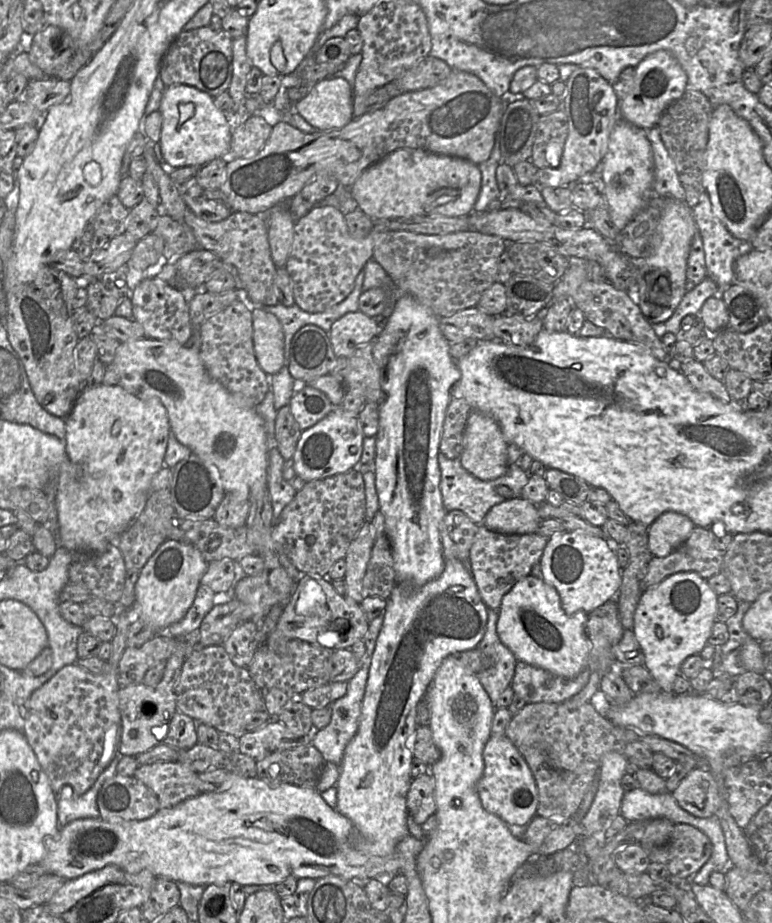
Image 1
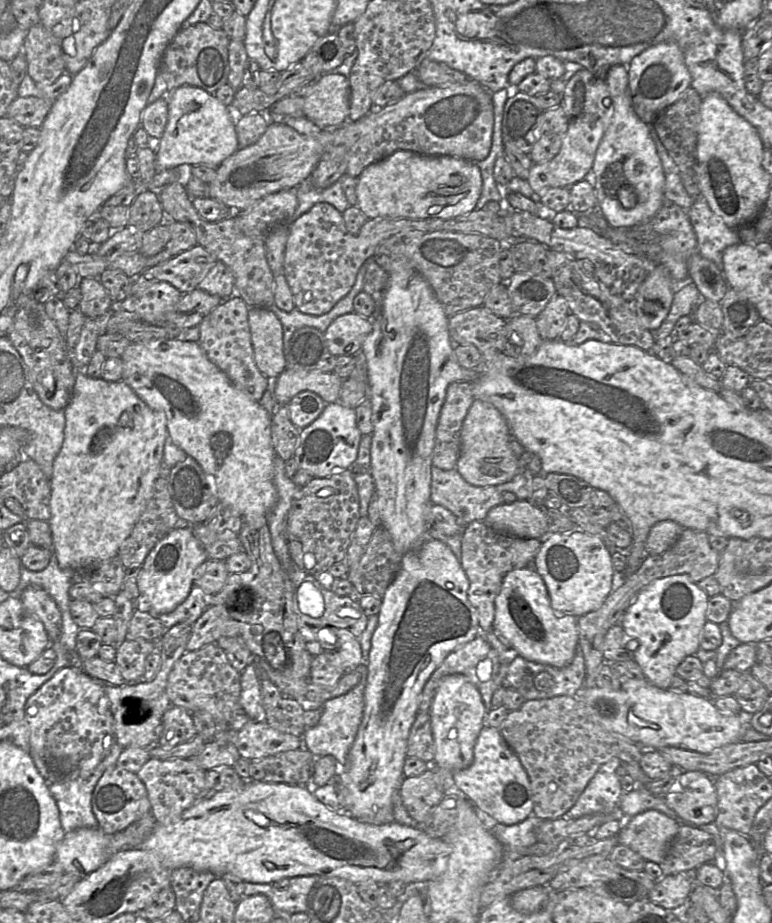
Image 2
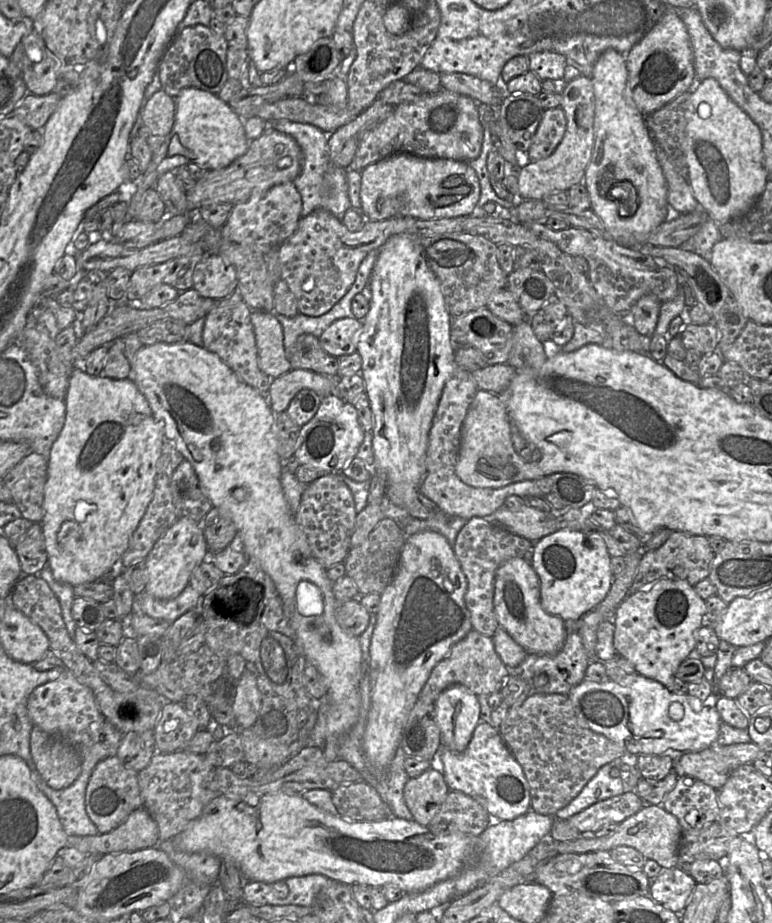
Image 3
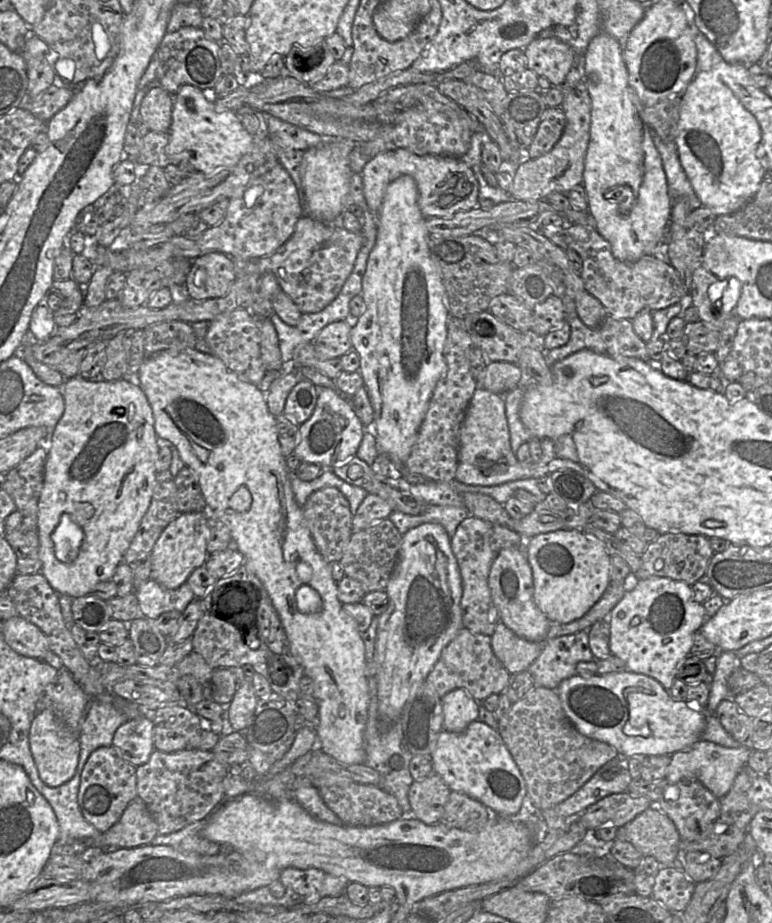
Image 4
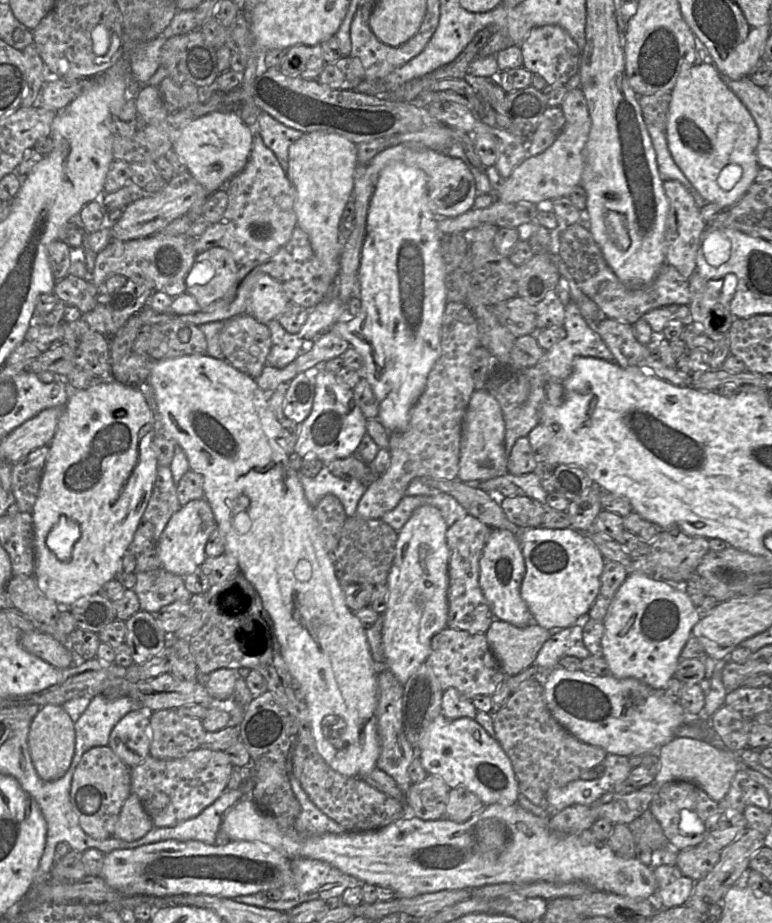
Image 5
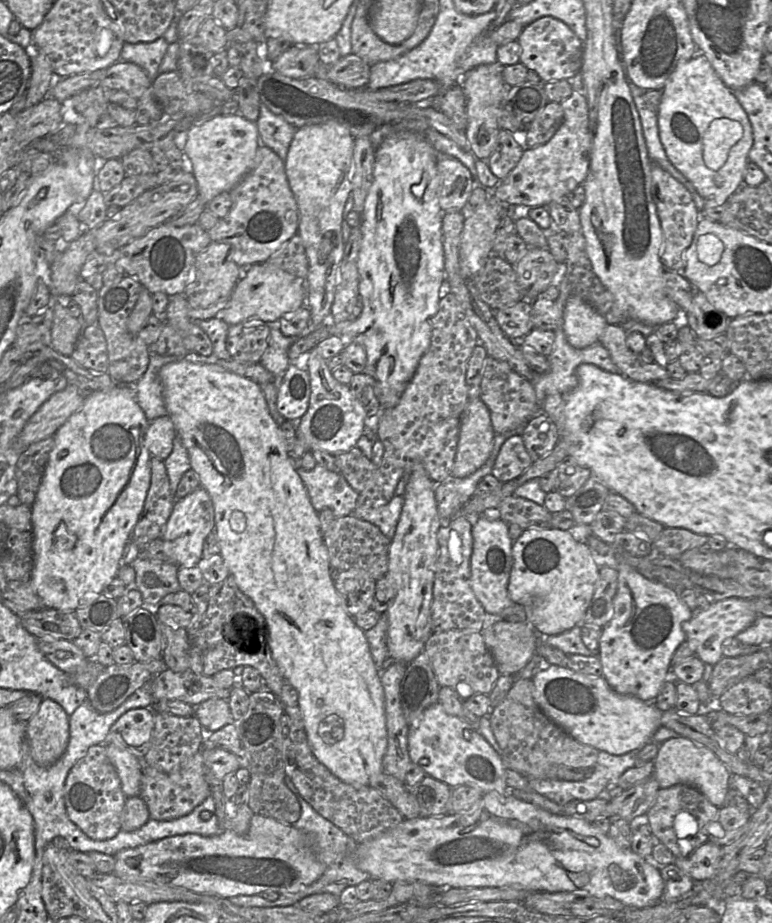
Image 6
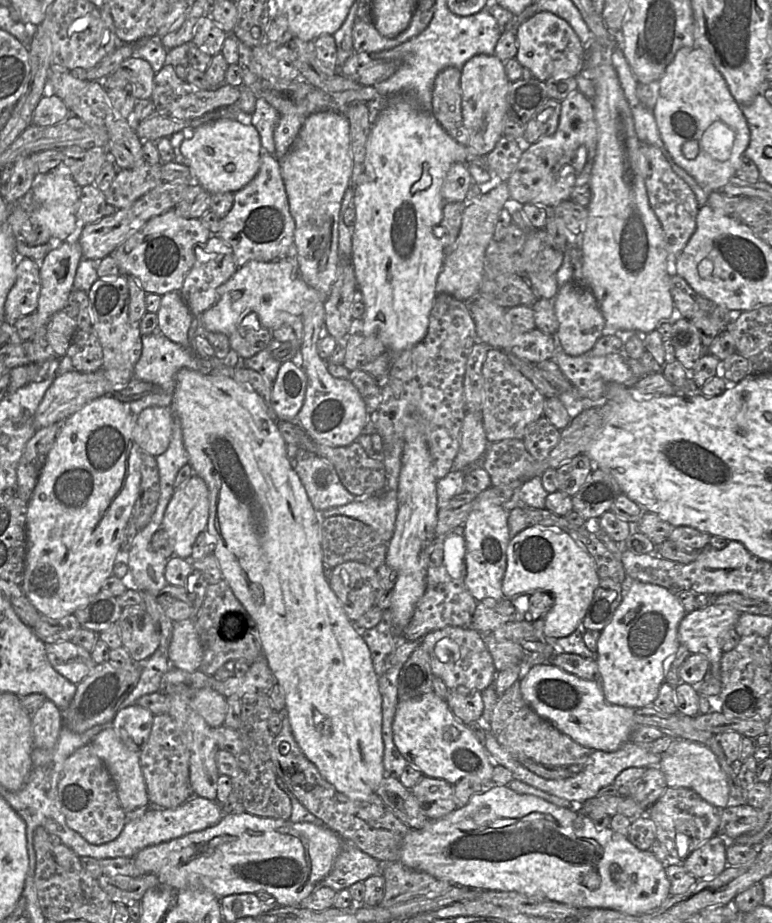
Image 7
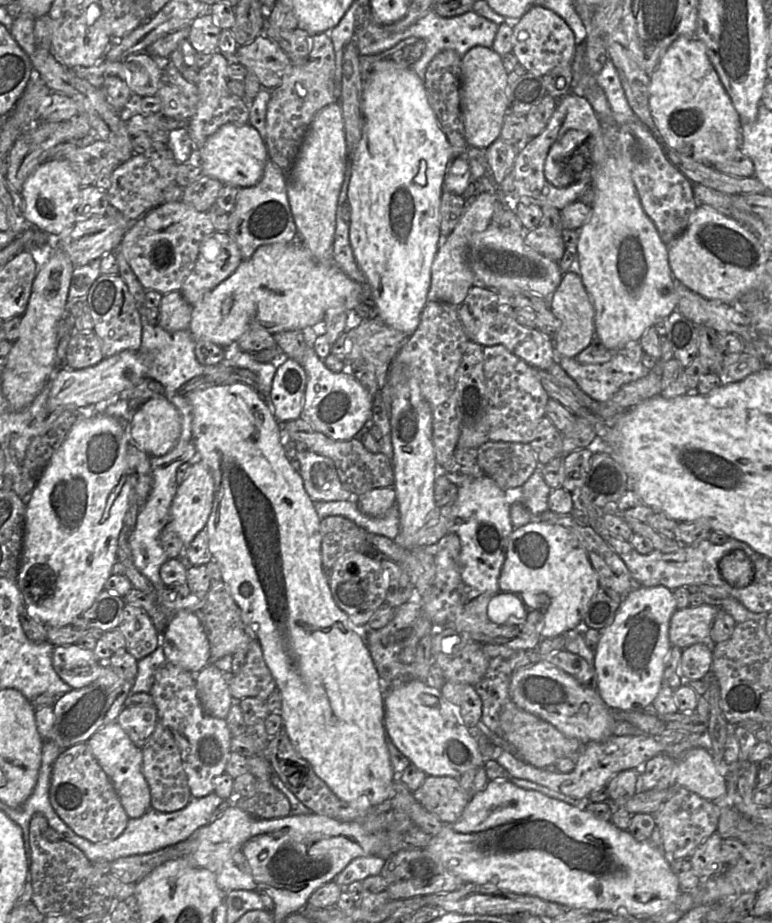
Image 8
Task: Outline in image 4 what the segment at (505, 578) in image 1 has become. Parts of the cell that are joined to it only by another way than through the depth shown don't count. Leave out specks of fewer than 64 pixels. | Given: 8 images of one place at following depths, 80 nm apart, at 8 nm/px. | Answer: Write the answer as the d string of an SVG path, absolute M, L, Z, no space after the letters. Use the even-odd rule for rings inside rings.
M469 515L457 527L455 534L450 538L451 549L457 559L463 593L461 598L463 628L472 633L493 635L500 616L494 606L488 577L491 565L499 552L504 548L519 547L522 536L516 531Z

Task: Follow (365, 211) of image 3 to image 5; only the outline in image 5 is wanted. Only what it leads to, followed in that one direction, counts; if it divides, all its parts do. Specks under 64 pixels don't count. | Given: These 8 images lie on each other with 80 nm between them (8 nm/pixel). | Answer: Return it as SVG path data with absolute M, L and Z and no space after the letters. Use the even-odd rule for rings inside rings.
M403 142L385 148L367 164L367 173L375 186L381 170L392 162L421 169L427 176L427 196L430 209L437 217L455 217L474 208L478 195L475 178L468 166L457 157L435 151L415 142Z

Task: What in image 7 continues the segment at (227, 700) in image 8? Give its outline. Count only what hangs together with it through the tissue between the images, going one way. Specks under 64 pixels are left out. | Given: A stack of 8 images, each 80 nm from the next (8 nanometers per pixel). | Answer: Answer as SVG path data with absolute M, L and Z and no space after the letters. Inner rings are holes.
M205 687L195 692L192 705L197 713L212 728L224 724L227 713L227 698L212 688Z

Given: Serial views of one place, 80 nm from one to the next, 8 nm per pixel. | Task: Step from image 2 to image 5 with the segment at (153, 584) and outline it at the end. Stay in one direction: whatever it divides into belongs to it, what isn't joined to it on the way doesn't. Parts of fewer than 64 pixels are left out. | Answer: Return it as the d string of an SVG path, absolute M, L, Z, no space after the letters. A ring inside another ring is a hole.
M205 498L180 507L170 518L156 545L161 567L181 577L193 573L206 559L205 546L216 528L212 509Z

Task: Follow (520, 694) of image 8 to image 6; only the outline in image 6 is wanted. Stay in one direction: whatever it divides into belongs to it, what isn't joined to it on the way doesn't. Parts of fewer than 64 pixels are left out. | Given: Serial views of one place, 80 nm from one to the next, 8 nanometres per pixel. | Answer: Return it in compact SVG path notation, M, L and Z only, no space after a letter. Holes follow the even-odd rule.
M545 664L532 681L534 699L543 713L572 738L599 751L622 755L639 750L662 726L663 712L654 702L615 692L603 676L592 677L567 667Z

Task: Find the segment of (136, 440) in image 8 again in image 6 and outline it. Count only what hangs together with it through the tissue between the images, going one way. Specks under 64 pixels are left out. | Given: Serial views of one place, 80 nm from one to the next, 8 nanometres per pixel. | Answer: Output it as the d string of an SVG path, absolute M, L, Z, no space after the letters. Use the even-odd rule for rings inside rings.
M162 416L149 422L145 432L146 447L152 457L164 461L173 450L176 431L169 416Z

